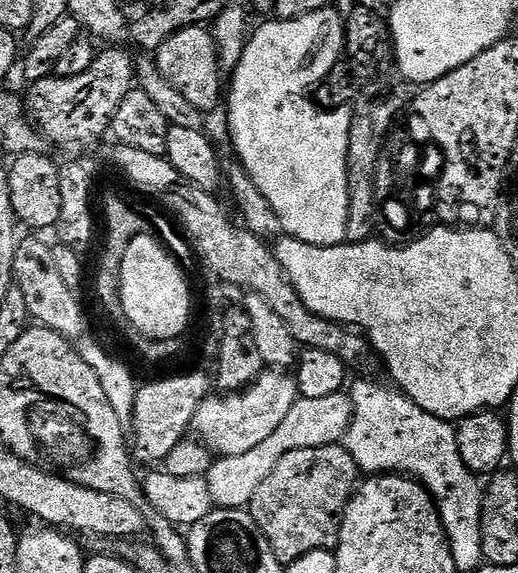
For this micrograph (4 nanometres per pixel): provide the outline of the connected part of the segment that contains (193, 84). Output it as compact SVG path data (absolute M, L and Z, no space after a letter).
M190 25L177 31L169 39L163 41L161 48L154 54L153 60L159 64L161 75L173 83L193 107L197 107L205 115L210 115L220 108L221 98L225 93L225 81L219 78L219 46L215 44L215 34L210 28L201 25Z

